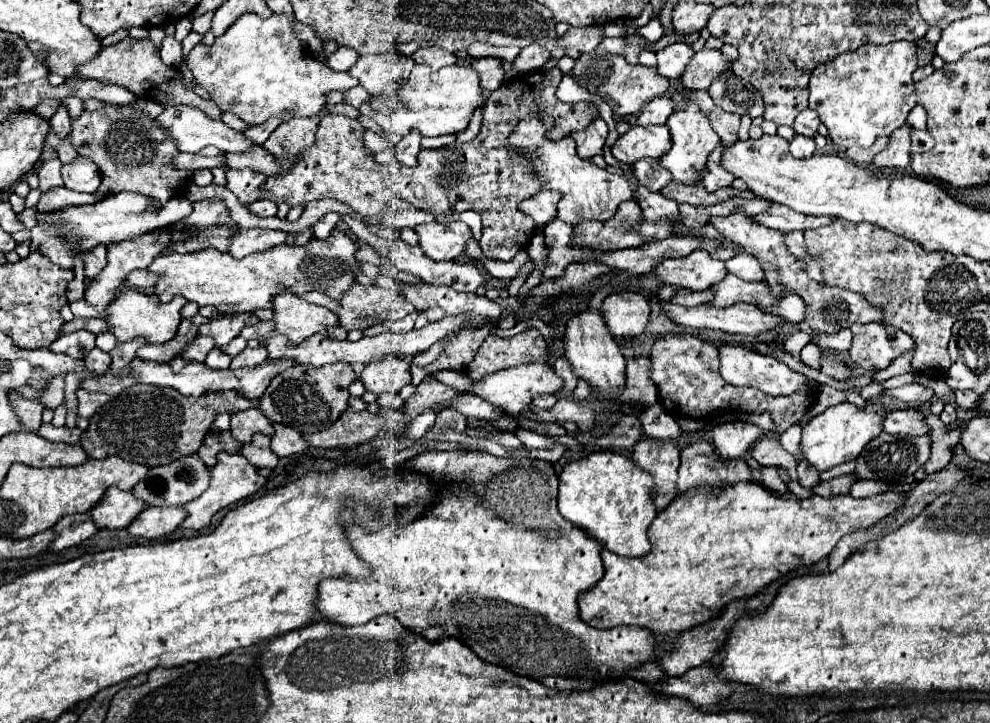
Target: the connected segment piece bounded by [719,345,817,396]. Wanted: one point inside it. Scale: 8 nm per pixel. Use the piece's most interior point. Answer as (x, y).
(739, 366)

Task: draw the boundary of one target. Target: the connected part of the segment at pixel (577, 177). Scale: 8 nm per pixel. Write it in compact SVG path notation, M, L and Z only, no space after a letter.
M531 113L521 119L515 127L515 133L507 137L507 147L517 151L523 159L529 161L529 173L539 175L541 187L561 193L561 201L557 205L557 217L569 225L583 223L589 219L607 221L617 213L619 203L633 199L633 191L623 175L611 175L605 169L597 167L589 159L581 159L575 151L573 139L567 135L559 141L549 139L547 133L553 127L553 117Z

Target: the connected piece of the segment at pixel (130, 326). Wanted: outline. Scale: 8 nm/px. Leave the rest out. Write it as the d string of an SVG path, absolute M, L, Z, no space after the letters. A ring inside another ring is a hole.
M123 289L117 299L107 307L107 325L111 327L111 333L117 337L119 343L133 341L137 337L143 337L147 343L163 345L177 333L179 321L181 321L181 309L187 301L183 297L175 297L169 303L161 303L157 295L145 295L135 289Z

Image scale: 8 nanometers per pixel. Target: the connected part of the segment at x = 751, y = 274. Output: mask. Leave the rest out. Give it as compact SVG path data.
M739 253L733 259L725 261L725 265L727 265L729 273L733 273L741 279L747 279L747 281L761 281L765 277L761 271L761 265L749 253Z

